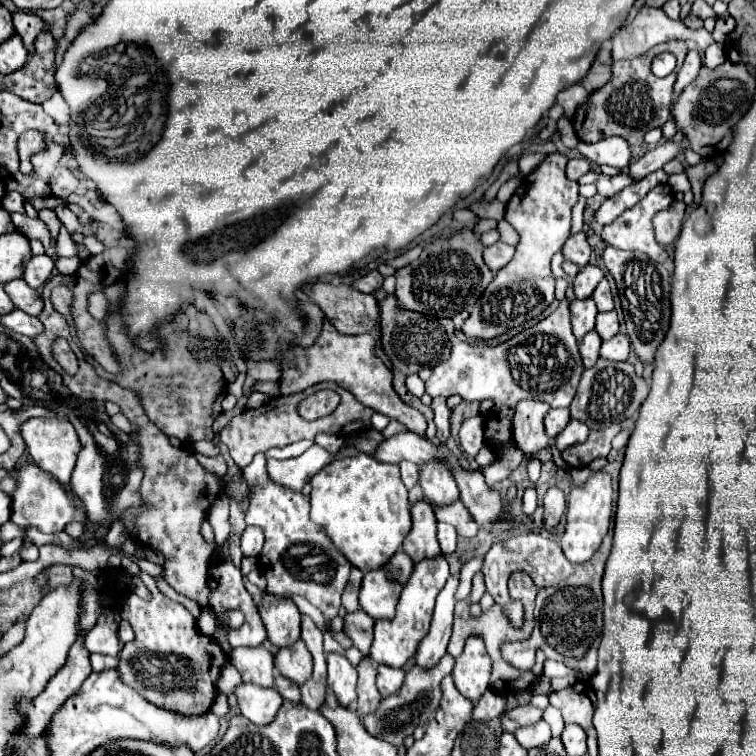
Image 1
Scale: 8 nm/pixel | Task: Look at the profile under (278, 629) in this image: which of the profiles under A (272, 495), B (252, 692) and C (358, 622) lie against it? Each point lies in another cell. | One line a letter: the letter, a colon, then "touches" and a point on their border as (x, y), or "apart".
A: touches (276, 595)
B: apart
C: apart

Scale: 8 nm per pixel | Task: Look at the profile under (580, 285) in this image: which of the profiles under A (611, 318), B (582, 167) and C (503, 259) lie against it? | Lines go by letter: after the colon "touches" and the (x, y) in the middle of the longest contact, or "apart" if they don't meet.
A: apart
B: apart
C: apart

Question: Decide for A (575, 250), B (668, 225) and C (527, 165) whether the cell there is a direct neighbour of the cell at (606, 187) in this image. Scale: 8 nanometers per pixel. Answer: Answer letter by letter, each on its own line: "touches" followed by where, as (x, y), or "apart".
A: apart
B: apart
C: apart

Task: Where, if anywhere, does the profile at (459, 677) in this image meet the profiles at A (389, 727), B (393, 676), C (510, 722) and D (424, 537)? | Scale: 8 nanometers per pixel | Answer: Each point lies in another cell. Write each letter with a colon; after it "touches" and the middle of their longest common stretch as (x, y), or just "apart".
A: touches (453, 665)
B: apart
C: apart
D: apart

